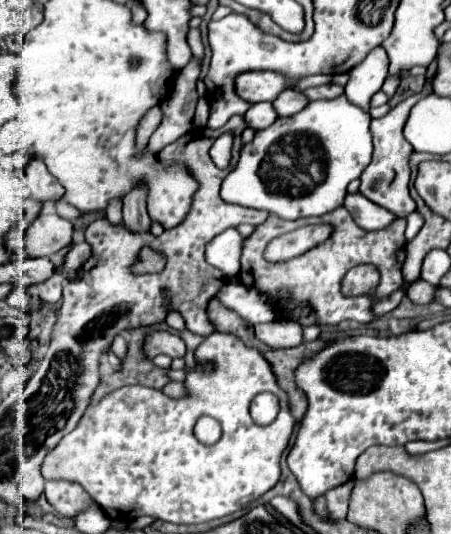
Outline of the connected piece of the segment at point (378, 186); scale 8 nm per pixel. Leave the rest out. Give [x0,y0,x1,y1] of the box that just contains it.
[360,76,434,218]

